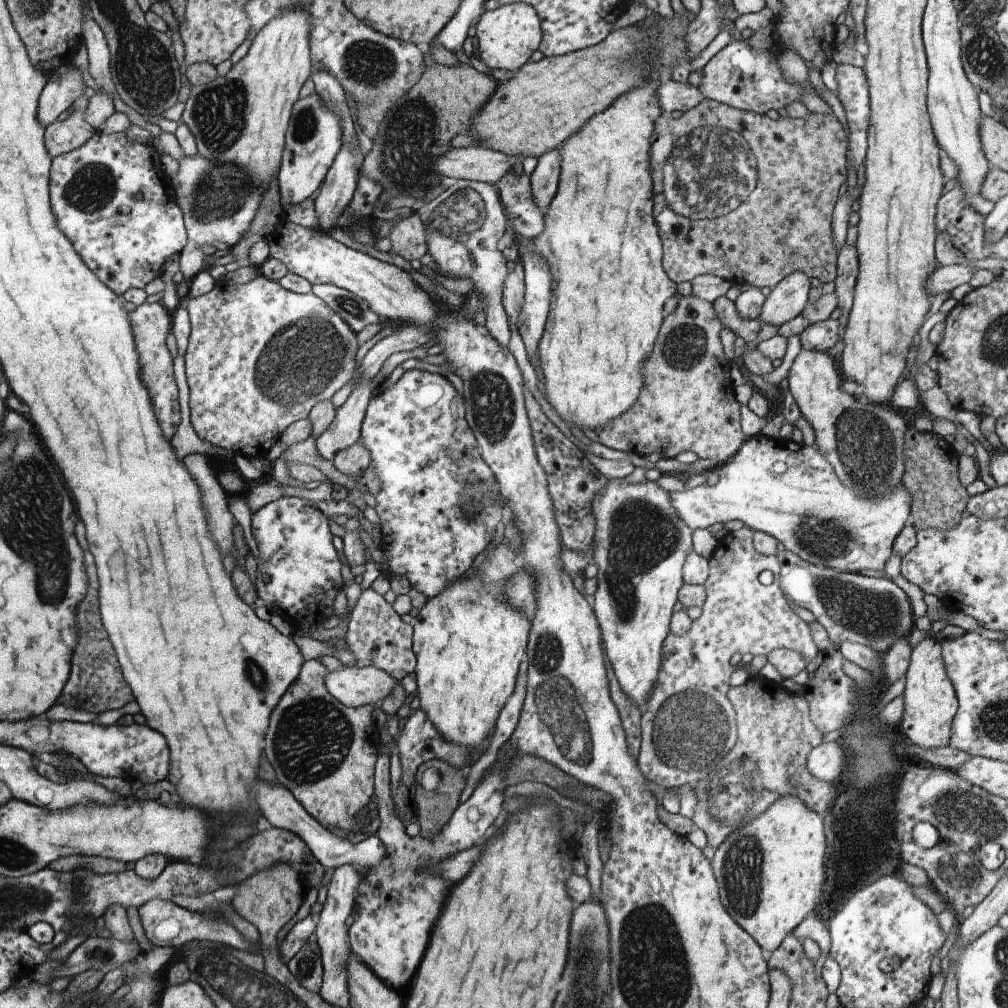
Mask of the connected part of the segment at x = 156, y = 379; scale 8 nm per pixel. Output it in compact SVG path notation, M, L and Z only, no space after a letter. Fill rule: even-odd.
M161 301L144 302L129 312L130 323L133 324L134 343L137 344L137 354L141 359L142 382L146 382L146 388L150 390L150 398L154 398L154 414L158 416L158 422L162 422L162 432L166 440L171 440L177 434L178 424L182 422L182 406L178 404L178 388L174 382L172 372L172 356L166 348L166 336L170 332L170 314L162 306Z

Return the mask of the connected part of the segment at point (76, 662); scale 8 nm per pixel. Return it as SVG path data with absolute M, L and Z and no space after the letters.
M86 550L86 566L90 566L90 598L86 598L86 606L76 606L76 618L78 618L78 646L72 656L72 674L62 690L60 703L72 706L73 709L81 709L89 713L100 715L105 711L120 709L135 700L130 686L125 682L120 670L120 664L116 660L116 654L108 634L102 626L100 615L100 600L98 599L98 576L96 562L90 551Z

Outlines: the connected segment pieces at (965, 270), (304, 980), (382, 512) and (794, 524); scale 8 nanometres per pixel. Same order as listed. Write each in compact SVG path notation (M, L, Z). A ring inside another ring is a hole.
M962 263L956 265L938 266L932 276L928 278L928 292L934 298L935 295L948 292L969 283L972 278L974 267L964 266Z
M310 935L306 939L306 946L288 962L288 969L302 984L303 988L319 993L321 990L324 968L320 955L320 946L317 944L317 936Z
M414 367L404 372L404 375L396 384L392 384L389 388L381 387L375 392L375 396L372 396L369 401L359 440L362 442L362 446L370 452L370 456L372 457L371 466L374 468L376 478L380 480L380 492L375 495L376 504L374 504L374 506L380 517L379 525L382 530L380 549L382 550L382 554L384 554L384 558L386 558L385 567L388 568L388 577L406 576L411 588L422 592L428 599L436 597L442 593L442 590L446 590L446 584L463 578L463 575L472 566L477 556L484 551L493 540L490 535L493 536L495 534L496 526L498 526L499 522L504 521L505 517L502 506L500 506L498 500L496 500L496 496L499 494L497 480L494 478L492 470L488 468L488 464L482 459L476 438L474 438L474 434L472 434L472 430L470 430L468 422L466 422L463 397L456 392L456 388L454 388L446 377L440 376L440 374L431 374L428 371ZM471 501L475 504L476 508L478 508L477 514L466 516L462 508L466 507L466 504L470 504Z
M755 435L749 438L742 444L742 447L734 456L732 456L726 463L719 466L720 476L716 484L710 486L706 483L700 486L688 489L684 491L668 492L670 494L670 506L676 510L676 516L690 528L690 530L696 531L698 529L708 529L714 524L727 523L732 520L740 520L744 523L745 527L754 531L761 531L768 534L776 541L781 542L788 552L796 554L798 558L802 558L805 562L810 564L824 566L837 572L860 574L862 570L882 570L885 569L885 563L888 558L893 554L893 545L898 538L898 534L904 529L904 526L909 524L912 508L912 496L908 494L906 486L901 483L899 486L894 486L886 496L878 496L878 498L859 497L856 494L854 488L844 486L842 480L838 478L836 470L830 464L830 460L820 454L816 442L812 446L806 446L804 443L797 445L796 442L785 440L784 438L766 438L763 435Z

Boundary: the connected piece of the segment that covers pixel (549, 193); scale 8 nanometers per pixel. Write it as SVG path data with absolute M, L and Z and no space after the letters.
M558 147L538 158L538 166L529 177L534 203L546 210L557 194L560 176L560 154Z

